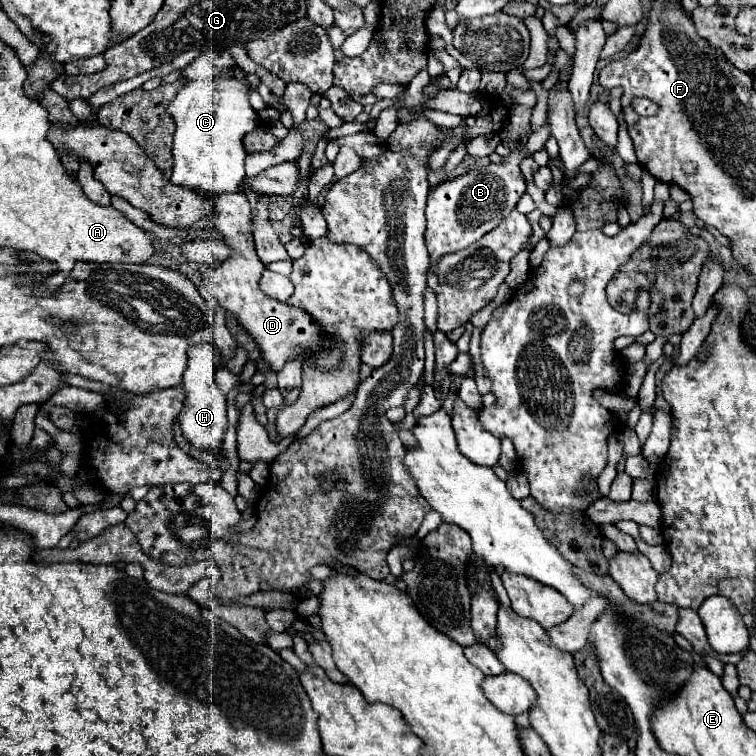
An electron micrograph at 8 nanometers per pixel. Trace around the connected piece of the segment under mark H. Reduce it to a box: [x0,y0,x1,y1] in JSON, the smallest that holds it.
[178,345,228,453]

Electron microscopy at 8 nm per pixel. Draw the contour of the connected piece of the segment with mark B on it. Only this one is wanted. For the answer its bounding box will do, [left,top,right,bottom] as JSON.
[426,123,550,269]

